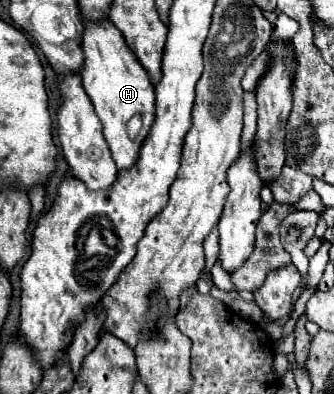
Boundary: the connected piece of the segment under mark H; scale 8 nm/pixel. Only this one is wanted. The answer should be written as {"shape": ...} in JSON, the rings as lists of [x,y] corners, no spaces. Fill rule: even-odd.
{"shape":[[[84,19],[84,25],[86,25],[84,39],[82,39],[84,67],[82,67],[82,75],[80,75],[82,85],[96,109],[96,115],[102,121],[104,139],[110,147],[110,153],[112,153],[112,159],[114,159],[118,171],[130,169],[138,161],[140,145],[146,139],[146,135],[154,123],[154,115],[156,115],[154,87],[150,83],[150,77],[146,75],[146,69],[138,63],[136,55],[124,43],[124,37],[114,27],[114,23],[108,23],[108,21],[96,23],[96,21]],[[134,115],[142,115],[142,129],[136,137],[130,137],[128,121]]]}

